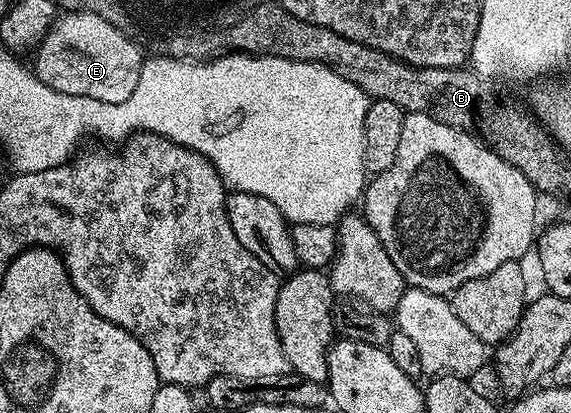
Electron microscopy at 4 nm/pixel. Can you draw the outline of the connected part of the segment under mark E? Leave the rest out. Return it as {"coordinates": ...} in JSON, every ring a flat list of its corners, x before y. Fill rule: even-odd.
{"coordinates":[[77,16,69,17,62,21,60,18,54,20,53,26,47,31,47,35,35,50,37,58,31,61,34,74,47,87,55,91,63,91,63,95,87,95,87,99,99,99,103,103,123,103,123,99,131,96,135,91,135,83,139,83,141,66,143,64,143,49,126,34,120,36,114,33,103,21,97,17]]}

